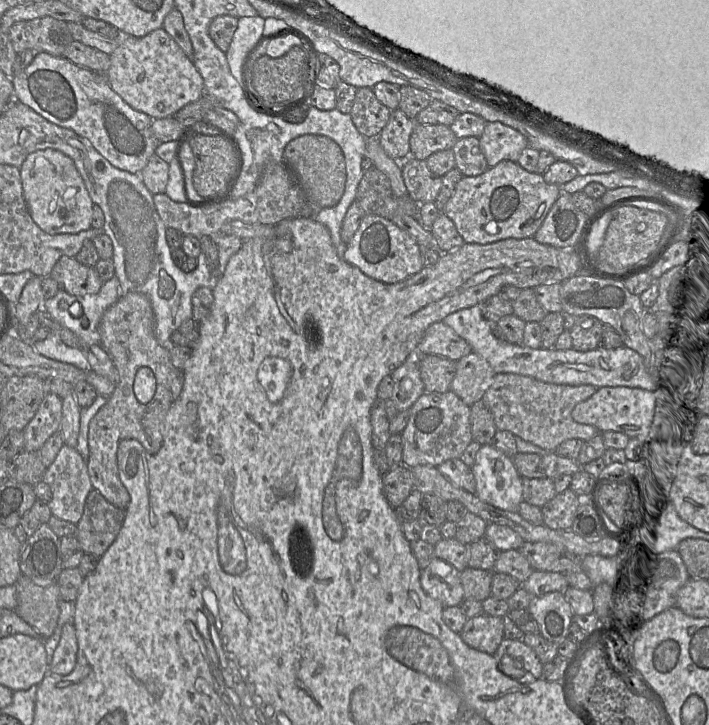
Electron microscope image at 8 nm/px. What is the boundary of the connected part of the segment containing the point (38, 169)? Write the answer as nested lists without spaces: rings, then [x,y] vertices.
[[[56,149],[30,153],[19,168],[23,197],[37,226],[48,234],[75,234],[91,228],[93,201],[71,158]]]

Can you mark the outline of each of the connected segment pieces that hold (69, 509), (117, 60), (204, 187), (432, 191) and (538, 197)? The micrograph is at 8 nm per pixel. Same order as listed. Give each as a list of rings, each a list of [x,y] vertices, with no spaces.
[[[66,444],[46,468],[43,479],[52,491],[48,501],[52,515],[77,524],[83,514],[85,500],[93,489],[87,462]]]
[[[162,27],[143,37],[127,36],[110,55],[110,67],[105,75],[111,88],[128,105],[147,114],[152,119],[173,117],[185,105],[197,101],[205,95],[203,79],[194,63]]]
[[[196,135],[189,142],[195,157],[193,186],[203,199],[223,200],[237,172],[230,144],[220,137]]]
[[[410,156],[400,163],[408,196],[417,204],[435,202],[441,190],[442,177],[428,168],[426,160]]]
[[[501,161],[474,177],[463,176],[457,183],[453,195],[443,213],[454,223],[465,243],[490,244],[508,238],[534,237],[549,211],[562,194],[562,187],[547,183],[537,172],[529,172],[517,162]]]

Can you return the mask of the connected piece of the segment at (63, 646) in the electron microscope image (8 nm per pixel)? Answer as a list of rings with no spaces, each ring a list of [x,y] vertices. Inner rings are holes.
[[[66,623],[62,628],[59,643],[50,659],[49,673],[56,675],[70,674],[76,665],[78,640],[74,624]]]

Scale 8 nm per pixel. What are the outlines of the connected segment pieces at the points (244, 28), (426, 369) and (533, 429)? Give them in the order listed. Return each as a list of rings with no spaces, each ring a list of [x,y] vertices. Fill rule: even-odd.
[[[259,15],[239,18],[231,44],[225,52],[231,74],[241,84],[241,87],[244,57],[253,44],[263,37],[264,22],[265,19]]]
[[[422,355],[420,375],[425,392],[444,393],[451,391],[451,383],[456,372],[456,362],[445,356]]]
[[[500,373],[495,375],[480,400],[490,410],[497,430],[509,431],[544,451],[554,452],[566,441],[583,443],[597,436],[591,428],[576,424],[571,418],[572,410],[595,392],[593,388],[557,385],[518,374]]]

